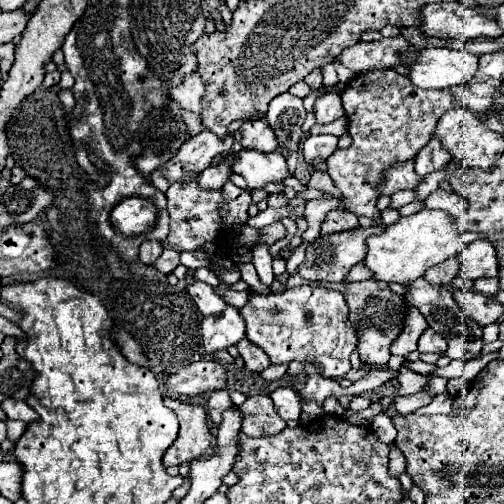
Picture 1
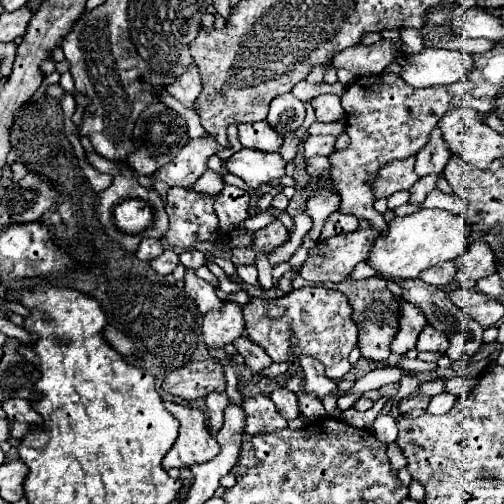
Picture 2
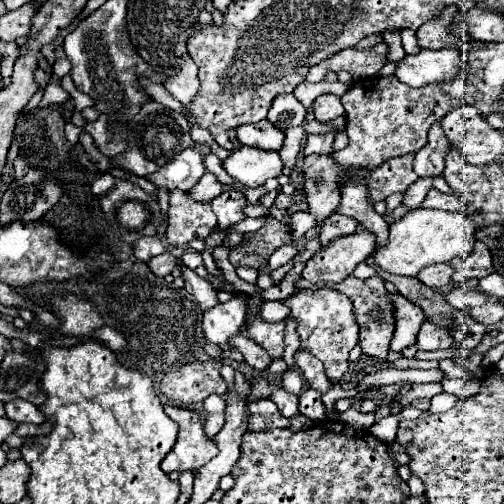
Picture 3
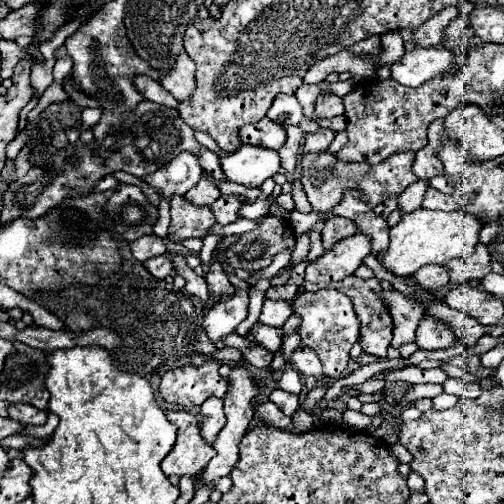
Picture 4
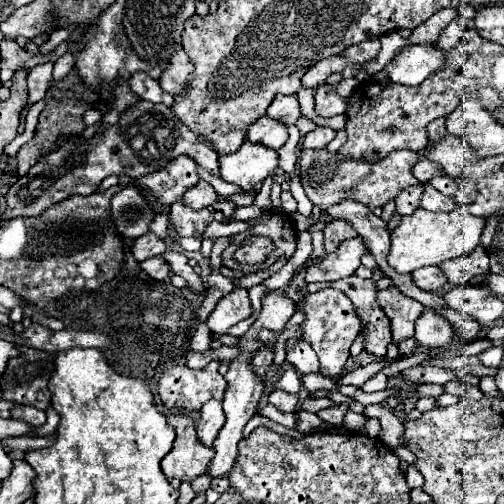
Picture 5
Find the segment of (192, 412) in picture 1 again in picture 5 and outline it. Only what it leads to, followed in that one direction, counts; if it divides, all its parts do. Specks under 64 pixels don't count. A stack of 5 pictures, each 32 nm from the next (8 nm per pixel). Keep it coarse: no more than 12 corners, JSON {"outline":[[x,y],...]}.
{"outline":[[170,414],[176,428],[162,460],[164,476],[194,480],[214,456],[200,444],[196,420]]}

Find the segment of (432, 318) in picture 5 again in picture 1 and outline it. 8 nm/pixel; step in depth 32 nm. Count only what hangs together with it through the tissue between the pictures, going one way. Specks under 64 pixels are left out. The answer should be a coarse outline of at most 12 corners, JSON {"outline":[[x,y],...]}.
{"outline":[[430,328],[418,340],[418,352],[442,356],[446,340]]}

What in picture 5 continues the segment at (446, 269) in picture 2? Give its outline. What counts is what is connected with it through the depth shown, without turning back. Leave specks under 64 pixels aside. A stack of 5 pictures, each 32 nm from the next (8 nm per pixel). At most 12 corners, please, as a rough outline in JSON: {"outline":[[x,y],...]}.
{"outline":[[424,266],[412,274],[426,292],[440,290],[448,280],[438,266]]}

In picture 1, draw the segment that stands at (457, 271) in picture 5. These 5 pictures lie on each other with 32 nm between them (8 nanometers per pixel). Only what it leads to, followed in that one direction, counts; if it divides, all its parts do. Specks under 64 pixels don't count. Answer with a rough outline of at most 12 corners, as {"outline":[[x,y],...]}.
{"outline":[[474,240],[460,256],[460,278],[498,276],[496,248]]}

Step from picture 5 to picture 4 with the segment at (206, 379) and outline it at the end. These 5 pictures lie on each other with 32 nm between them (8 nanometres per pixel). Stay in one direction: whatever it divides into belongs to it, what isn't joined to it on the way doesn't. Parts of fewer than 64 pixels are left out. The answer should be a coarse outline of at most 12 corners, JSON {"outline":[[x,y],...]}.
{"outline":[[220,362],[168,370],[160,396],[170,404],[200,406],[224,398]]}

